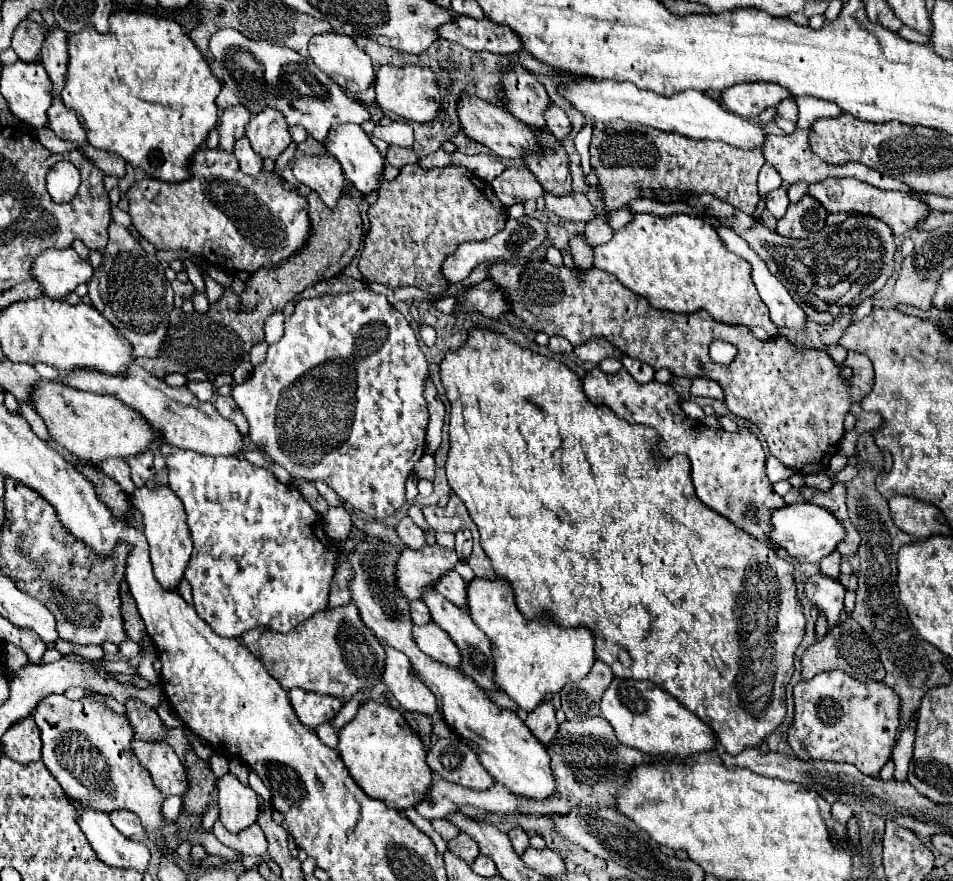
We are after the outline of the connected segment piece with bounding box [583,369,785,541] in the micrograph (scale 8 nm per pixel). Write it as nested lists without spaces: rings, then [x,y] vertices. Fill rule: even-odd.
[[[601,369],[589,371],[583,377],[583,391],[593,405],[607,405],[627,423],[655,427],[659,433],[657,451],[661,457],[669,459],[673,453],[689,457],[697,497],[755,539],[765,541],[769,535],[769,513],[785,505],[785,501],[773,491],[771,481],[765,475],[765,451],[753,433],[747,429],[739,429],[737,433],[727,433],[723,429],[711,431],[701,421],[683,415],[671,385],[661,385],[657,381],[639,385],[625,369],[615,375],[607,375]]]

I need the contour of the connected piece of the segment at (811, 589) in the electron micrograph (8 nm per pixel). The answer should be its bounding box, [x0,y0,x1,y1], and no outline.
[803,575,845,629]

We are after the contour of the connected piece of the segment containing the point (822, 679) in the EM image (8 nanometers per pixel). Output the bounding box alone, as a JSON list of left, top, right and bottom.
[789,671,899,775]

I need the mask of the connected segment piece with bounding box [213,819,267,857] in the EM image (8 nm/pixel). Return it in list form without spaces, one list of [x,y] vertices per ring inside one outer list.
[[[217,819],[213,831],[217,833],[217,839],[223,845],[227,845],[227,847],[231,847],[235,851],[241,851],[243,855],[259,857],[259,855],[267,853],[267,841],[265,841],[265,835],[263,835],[263,829],[259,827],[259,823],[253,823],[253,825],[249,825],[247,829],[239,831],[239,833],[231,833]]]

